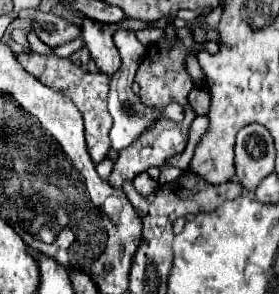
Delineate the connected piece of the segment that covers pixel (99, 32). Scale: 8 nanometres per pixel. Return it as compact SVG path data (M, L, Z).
M85 18L83 20L83 40L91 52L91 58L101 68L101 72L105 72L107 76L113 76L121 66L119 52L113 44L113 30L130 28L130 30L137 31L149 27L149 23L133 18L125 18L117 24L103 24L103 22Z

